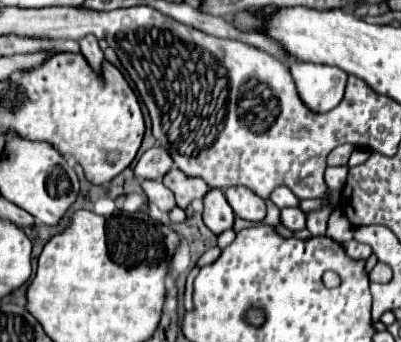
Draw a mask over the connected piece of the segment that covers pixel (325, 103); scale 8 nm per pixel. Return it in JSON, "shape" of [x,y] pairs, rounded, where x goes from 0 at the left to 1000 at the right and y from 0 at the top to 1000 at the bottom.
{"shape":[[[751,178],[726,190],[726,219],[746,289],[786,330],[815,330],[850,301],[870,225],[845,196]]]}

